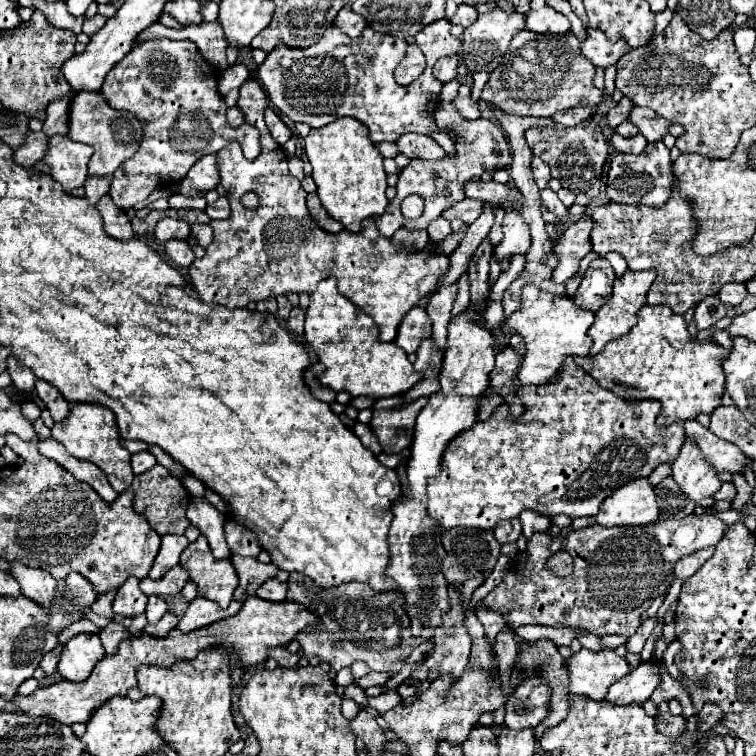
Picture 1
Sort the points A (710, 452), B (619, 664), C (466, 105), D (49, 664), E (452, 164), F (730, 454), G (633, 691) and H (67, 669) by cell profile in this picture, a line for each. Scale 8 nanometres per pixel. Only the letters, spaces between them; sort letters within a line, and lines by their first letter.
A F
B
C
D
E
G
H

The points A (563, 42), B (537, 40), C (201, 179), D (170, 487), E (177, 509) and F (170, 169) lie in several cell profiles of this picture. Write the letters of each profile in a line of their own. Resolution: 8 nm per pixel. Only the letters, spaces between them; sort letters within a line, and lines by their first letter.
A B
C
D E
F

